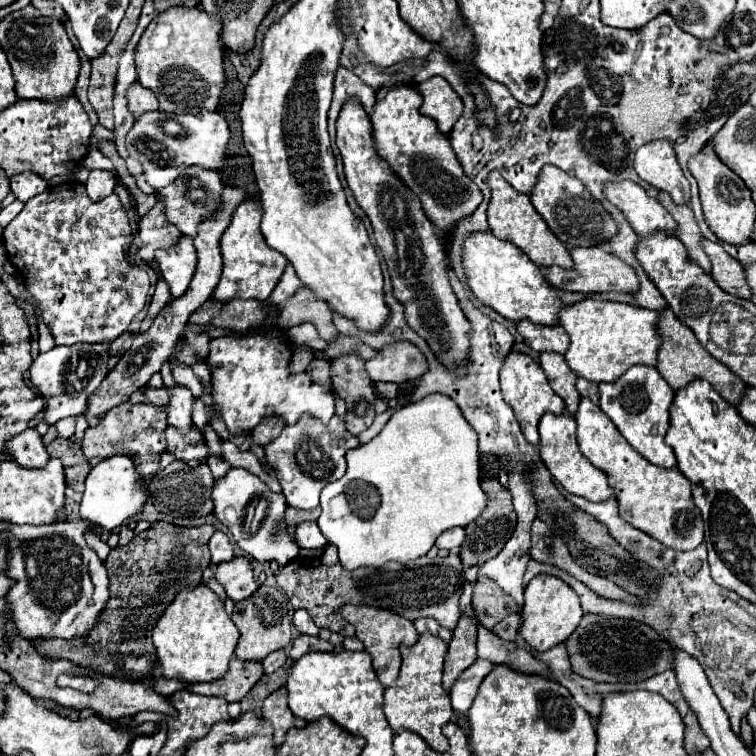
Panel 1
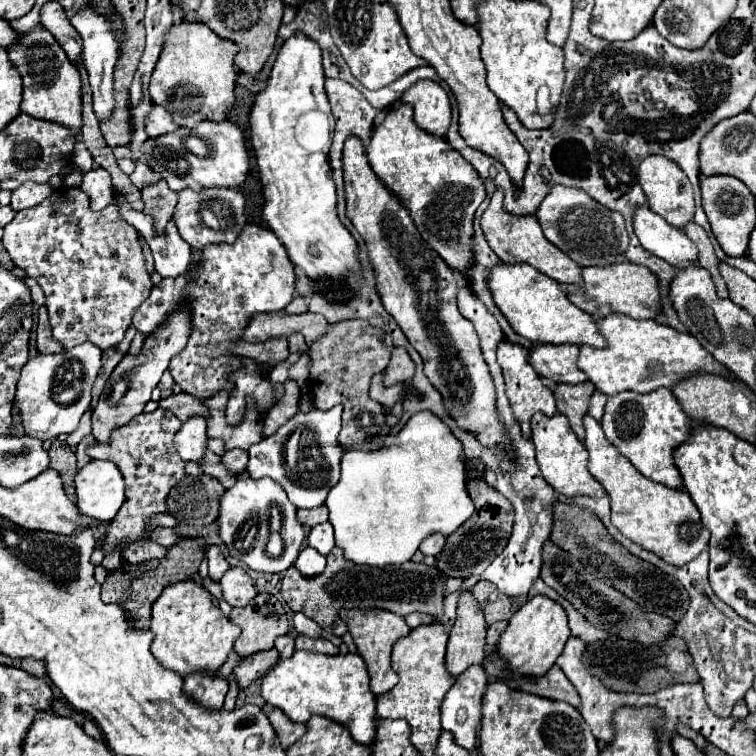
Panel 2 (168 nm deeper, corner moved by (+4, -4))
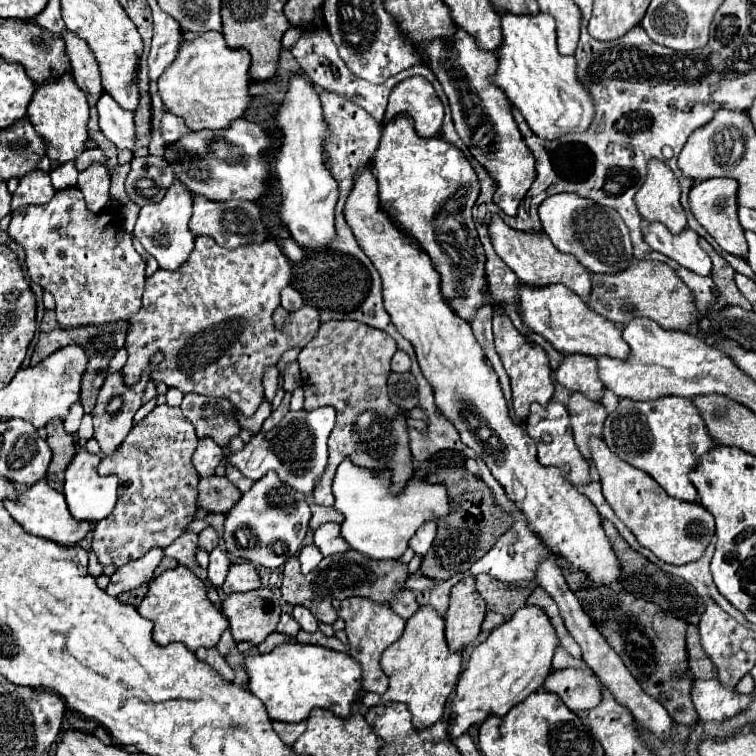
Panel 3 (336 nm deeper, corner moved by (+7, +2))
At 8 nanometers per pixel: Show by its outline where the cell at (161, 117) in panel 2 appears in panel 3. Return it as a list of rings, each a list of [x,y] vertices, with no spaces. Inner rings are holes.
[[[164,113],[164,117],[162,117],[162,137],[164,137],[164,141],[168,145],[180,141],[188,131],[190,129],[186,127],[186,123],[184,123],[182,117],[172,115],[172,113]]]

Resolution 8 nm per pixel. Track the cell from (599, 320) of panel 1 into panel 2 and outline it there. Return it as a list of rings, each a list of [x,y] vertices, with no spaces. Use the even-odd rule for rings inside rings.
[[[607,315],[597,323],[599,333],[605,337],[607,347],[597,349],[591,345],[579,345],[579,357],[577,365],[579,369],[589,377],[589,381],[597,387],[597,391],[605,395],[617,395],[621,391],[637,391],[637,393],[649,393],[657,387],[673,387],[683,377],[695,373],[695,371],[709,371],[709,373],[723,373],[729,377],[735,377],[729,373],[723,365],[719,365],[701,345],[699,341],[689,333],[679,333],[673,327],[661,325],[655,319],[637,321],[627,315]]]

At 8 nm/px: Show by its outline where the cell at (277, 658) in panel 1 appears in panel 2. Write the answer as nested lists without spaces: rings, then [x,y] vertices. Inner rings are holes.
[[[283,635],[281,639],[277,639],[277,643],[275,643],[275,649],[279,651],[279,659],[287,659],[287,657],[291,657],[293,655],[293,643],[295,643],[295,639],[293,637],[289,637],[289,635]]]

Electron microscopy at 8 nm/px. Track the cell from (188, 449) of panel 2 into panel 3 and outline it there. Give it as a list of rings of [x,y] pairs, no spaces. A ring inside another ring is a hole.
[[[198,441],[198,449],[192,457],[200,477],[212,477],[216,467],[222,463],[222,459],[224,453],[222,449],[218,449],[218,445],[214,445],[214,441]]]

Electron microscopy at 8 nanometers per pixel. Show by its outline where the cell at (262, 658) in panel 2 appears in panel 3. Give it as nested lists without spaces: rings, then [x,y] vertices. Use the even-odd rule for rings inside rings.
[[[272,633],[272,635],[268,635],[262,643],[260,643],[260,653],[266,653],[266,651],[272,651],[274,647],[278,647],[280,643],[284,643],[284,641],[296,641],[294,637],[286,637],[286,635],[282,635],[282,633]]]

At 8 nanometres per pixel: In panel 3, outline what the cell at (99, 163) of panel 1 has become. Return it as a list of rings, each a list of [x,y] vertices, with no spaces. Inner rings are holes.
[[[176,179],[168,187],[160,203],[146,205],[140,209],[140,215],[134,227],[134,237],[140,239],[144,249],[158,261],[160,269],[178,269],[192,251],[194,235],[188,227],[188,221],[192,217],[192,203],[194,203],[194,195],[190,193],[190,189],[186,189],[186,185]]]

